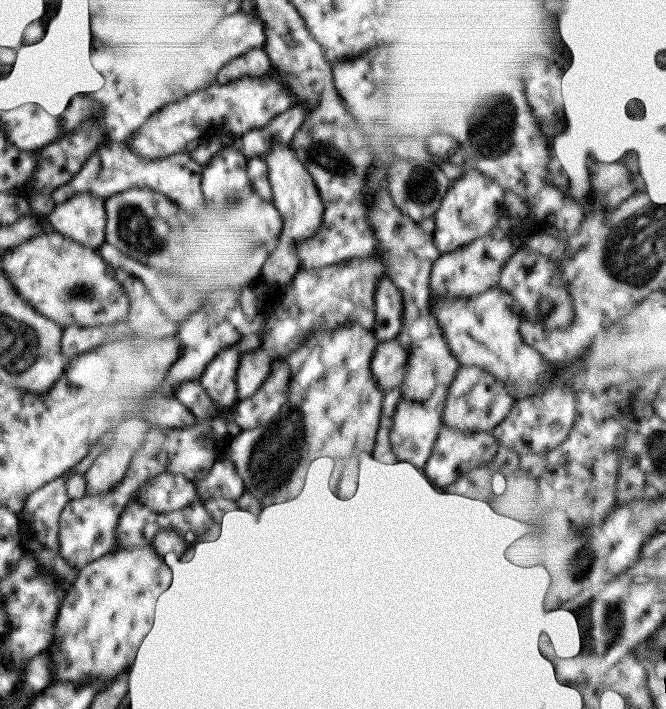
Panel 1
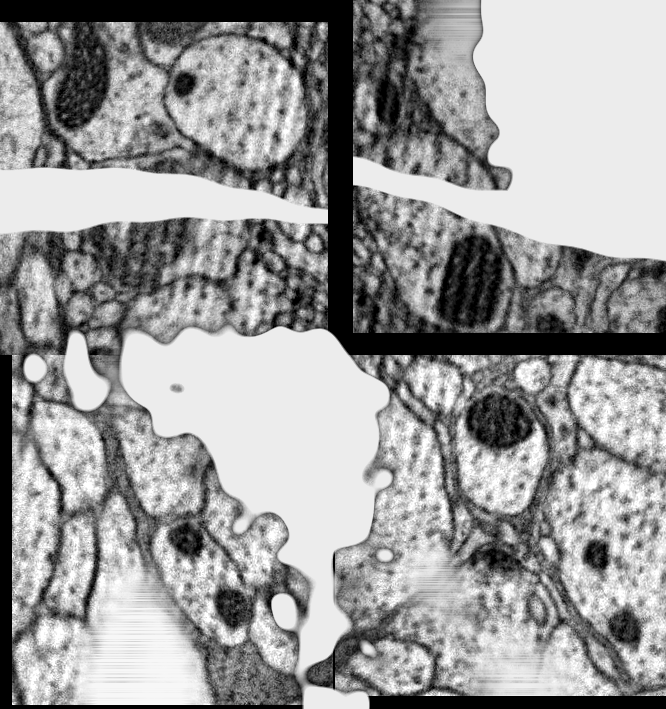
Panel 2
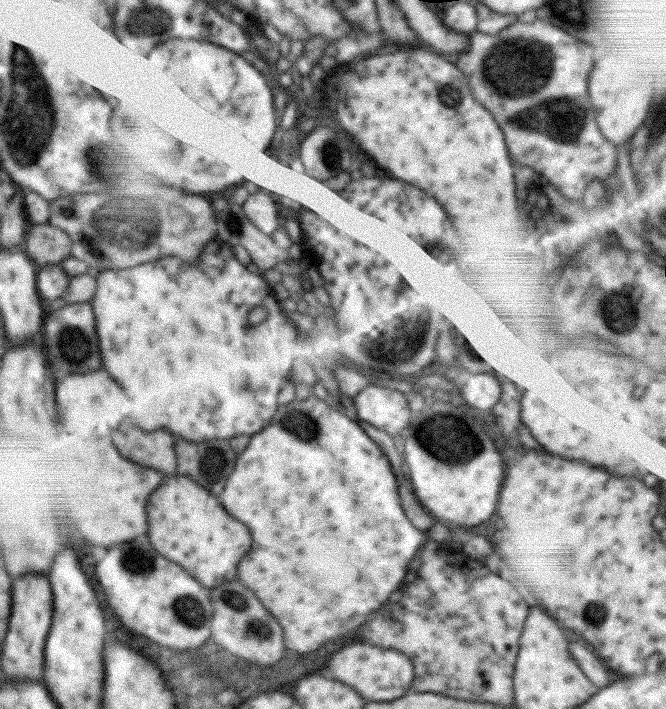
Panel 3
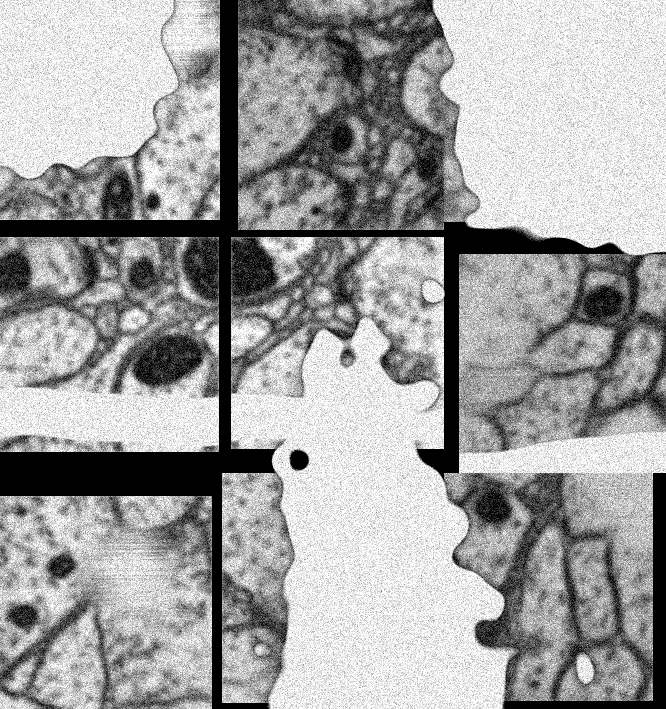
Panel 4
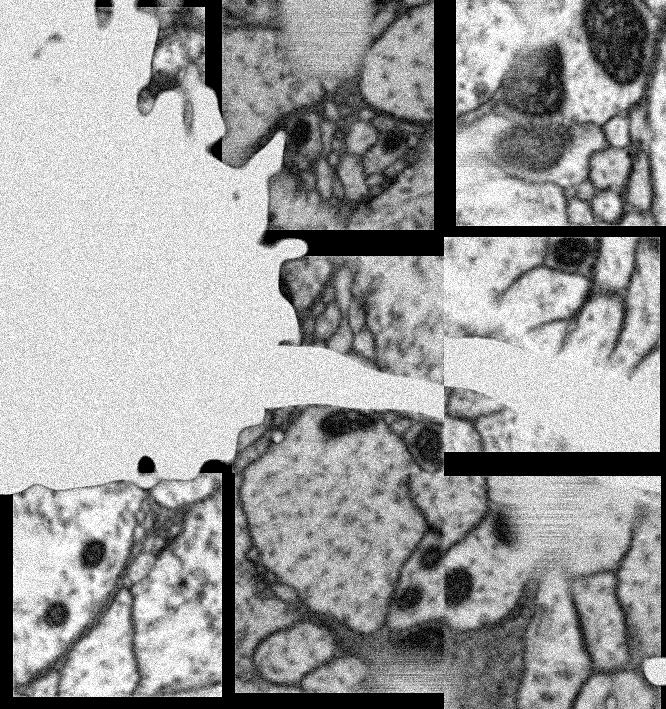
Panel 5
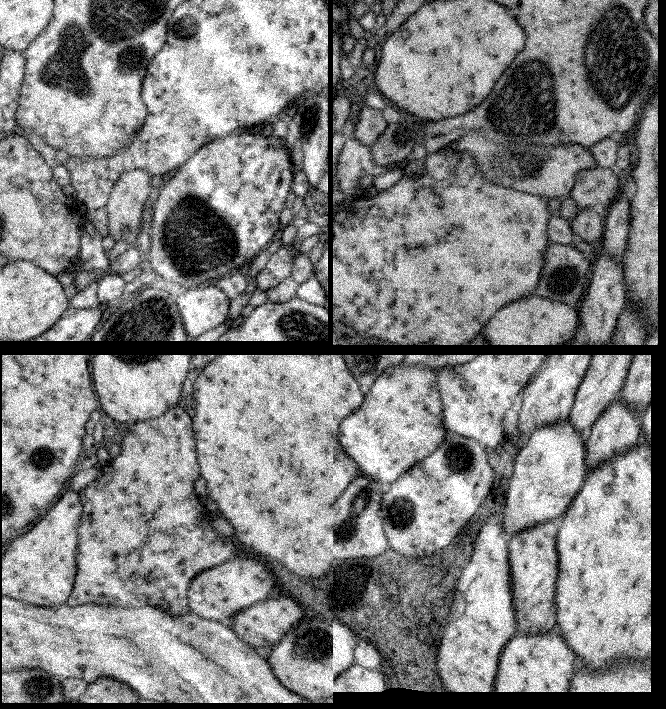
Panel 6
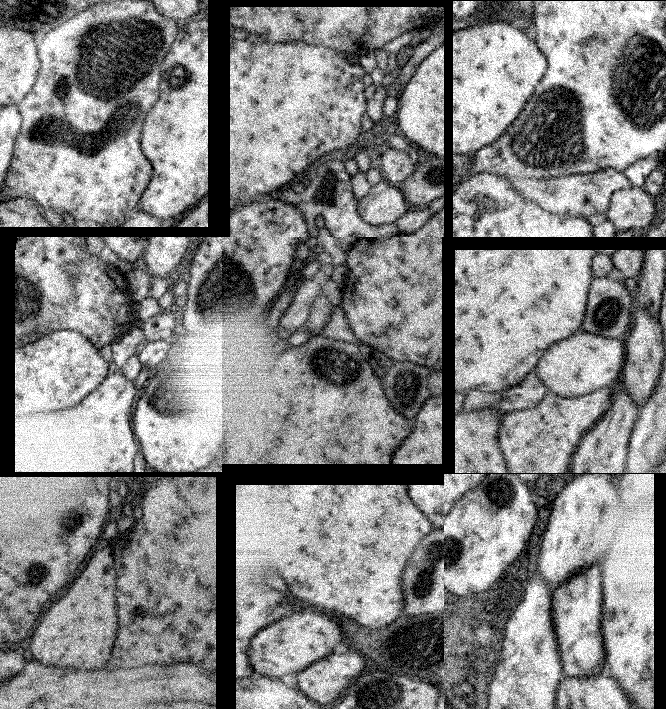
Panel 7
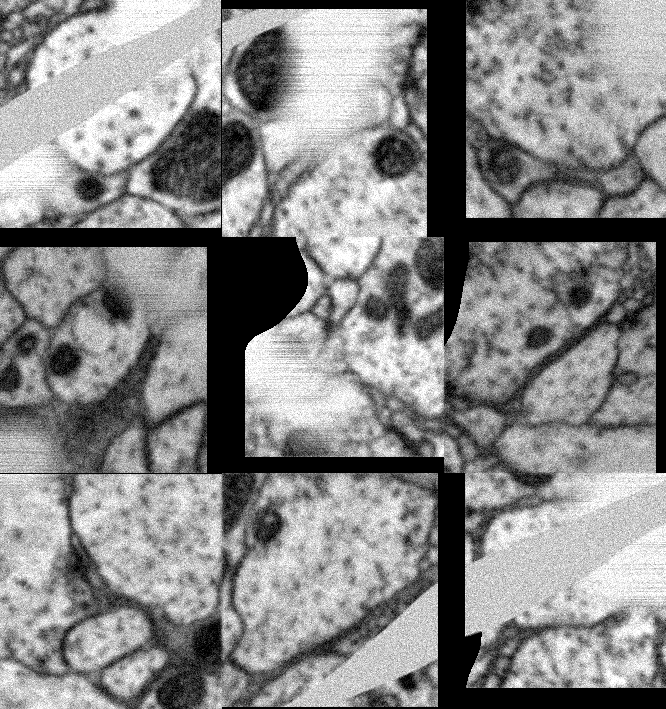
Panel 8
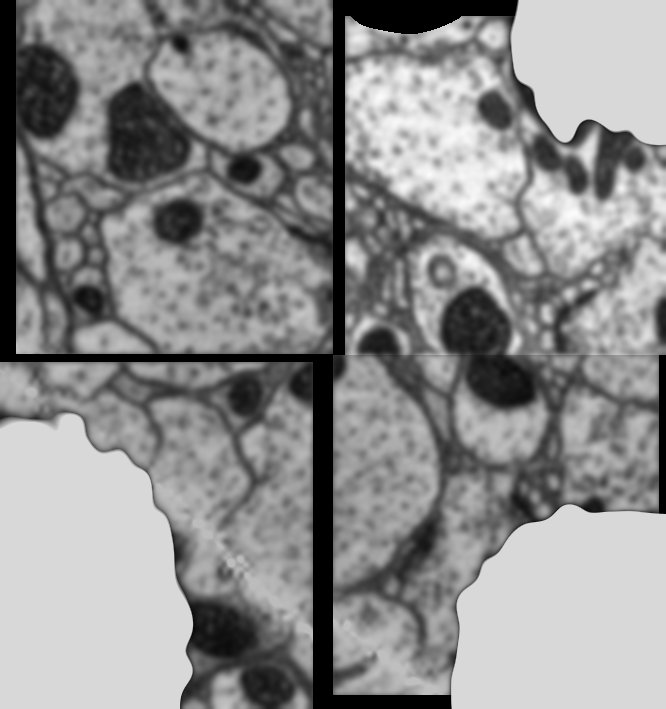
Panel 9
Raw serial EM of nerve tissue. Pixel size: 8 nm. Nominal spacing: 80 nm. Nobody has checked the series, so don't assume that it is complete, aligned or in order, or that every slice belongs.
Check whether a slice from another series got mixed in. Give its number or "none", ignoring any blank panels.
1

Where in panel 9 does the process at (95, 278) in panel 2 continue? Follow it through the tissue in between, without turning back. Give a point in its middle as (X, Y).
(66, 213)

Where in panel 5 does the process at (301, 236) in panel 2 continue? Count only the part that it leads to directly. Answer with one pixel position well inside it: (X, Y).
(360, 138)

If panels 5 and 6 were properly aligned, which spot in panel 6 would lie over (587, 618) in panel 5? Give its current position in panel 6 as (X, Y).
(524, 563)

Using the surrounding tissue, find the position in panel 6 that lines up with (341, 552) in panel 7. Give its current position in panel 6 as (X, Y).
(289, 499)

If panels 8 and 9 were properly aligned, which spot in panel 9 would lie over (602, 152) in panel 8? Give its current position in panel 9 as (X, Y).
(153, 372)

